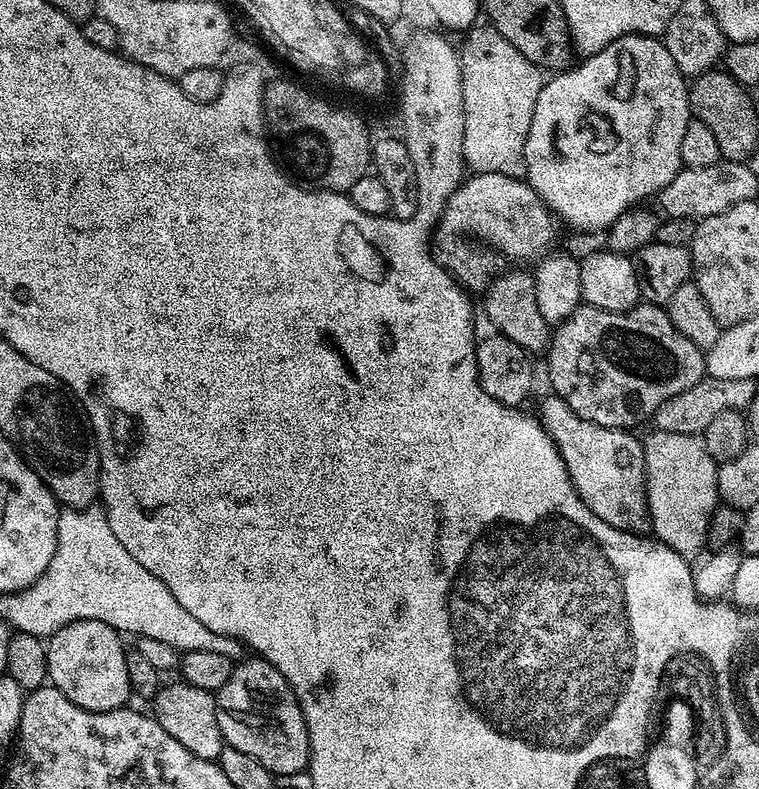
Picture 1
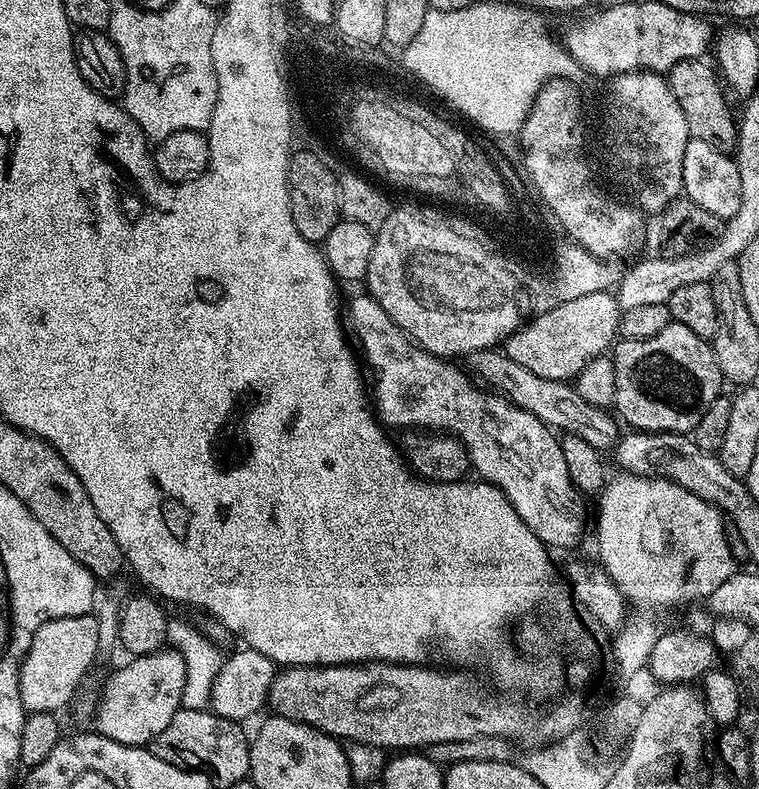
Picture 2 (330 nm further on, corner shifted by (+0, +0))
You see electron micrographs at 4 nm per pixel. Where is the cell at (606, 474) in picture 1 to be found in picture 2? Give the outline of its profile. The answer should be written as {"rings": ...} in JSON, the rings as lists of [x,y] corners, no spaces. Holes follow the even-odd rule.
{"rings":[[[363,294],[364,296],[356,297],[350,306],[350,320],[355,332],[358,334],[360,344],[364,350],[365,363],[367,362],[372,366],[374,370],[374,378],[376,380],[375,386],[372,386],[372,396],[374,399],[374,408],[377,413],[377,419],[380,420],[385,427],[391,428],[391,426],[398,426],[400,428],[408,428],[404,430],[424,430],[429,424],[429,429],[443,430],[445,433],[451,434],[464,444],[464,449],[468,452],[468,459],[471,461],[471,467],[474,469],[475,475],[479,479],[492,484],[495,488],[500,488],[506,494],[506,498],[514,506],[514,510],[518,510],[518,514],[528,526],[530,530],[534,530],[536,537],[540,539],[549,549],[555,550],[555,548],[572,548],[580,539],[584,536],[584,500],[579,488],[576,487],[574,481],[570,476],[570,470],[566,466],[566,460],[563,458],[562,450],[560,449],[560,441],[557,433],[553,429],[549,428],[547,424],[542,423],[537,416],[530,414],[524,408],[520,408],[516,404],[513,404],[511,400],[506,396],[500,395],[495,390],[489,390],[487,387],[475,384],[477,381],[473,379],[471,375],[463,367],[460,368],[459,363],[453,362],[451,359],[443,356],[435,356],[433,352],[427,352],[424,348],[416,345],[412,337],[406,335],[406,333],[397,325],[396,322],[384,310],[380,303],[371,297],[371,295]]]}

